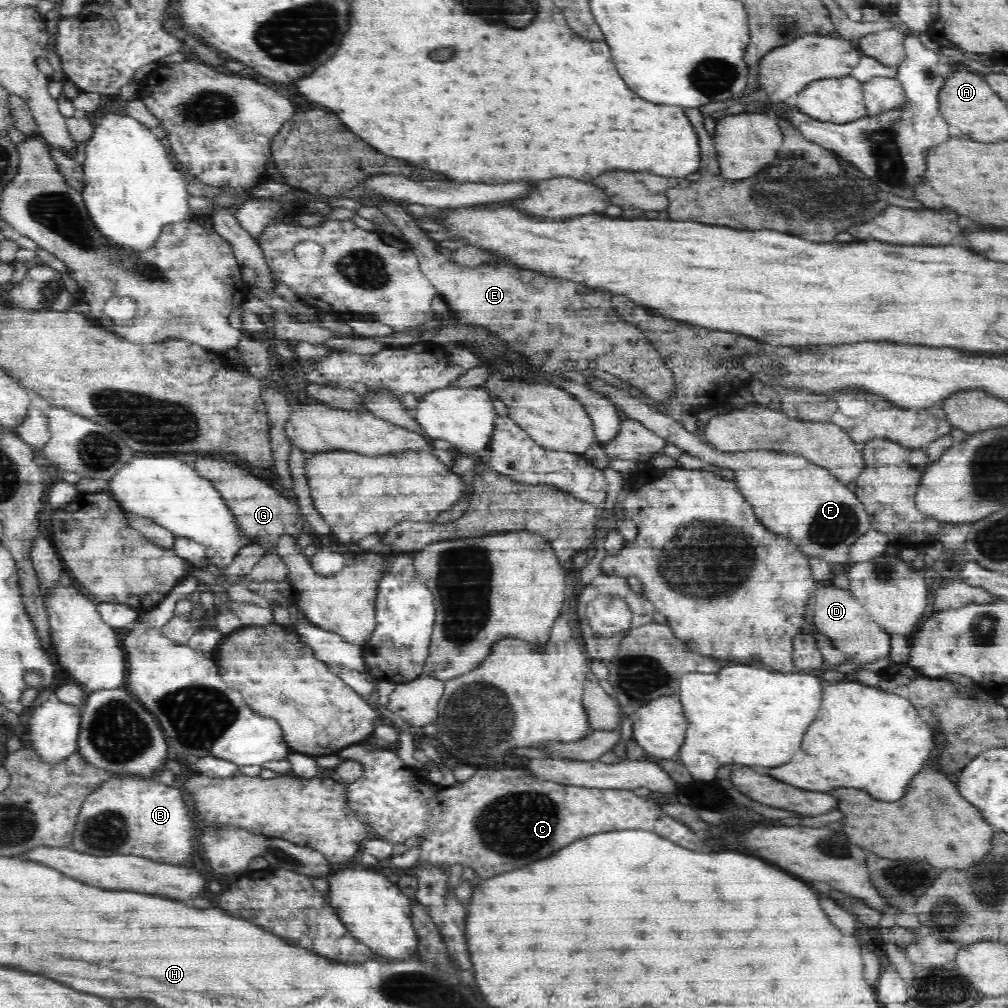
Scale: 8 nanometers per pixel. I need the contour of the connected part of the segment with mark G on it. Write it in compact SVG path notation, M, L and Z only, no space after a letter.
M202 456L202 458L196 458L194 466L196 466L196 472L202 474L202 478L210 478L214 486L218 486L217 489L221 491L221 495L237 515L237 521L241 523L242 530L245 530L246 534L253 535L253 538L258 538L258 542L272 544L278 538L278 534L282 534L284 530L292 534L301 532L304 518L301 513L298 514L300 510L295 500L280 496L278 489L268 484L266 480L252 476L240 464L234 464L222 458L212 460Z

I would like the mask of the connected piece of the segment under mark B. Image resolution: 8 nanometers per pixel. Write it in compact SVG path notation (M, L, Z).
M109 773L82 798L71 834L72 850L105 857L110 854L134 854L164 862L183 863L191 853L196 831L186 810L182 792L142 774Z

